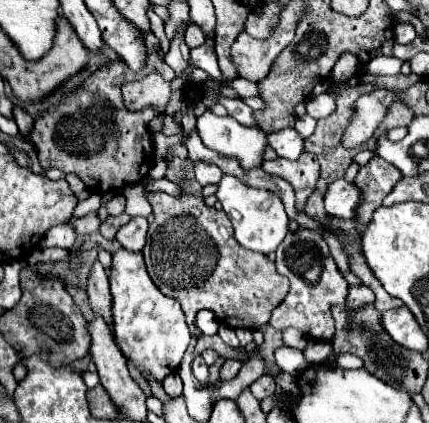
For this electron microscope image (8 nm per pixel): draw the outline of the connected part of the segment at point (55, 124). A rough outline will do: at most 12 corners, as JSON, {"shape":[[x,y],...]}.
{"shape":[[153,53],[91,75],[81,93],[35,121],[43,169],[75,173],[93,193],[145,179],[155,161],[153,107],[121,87],[153,70]]}

